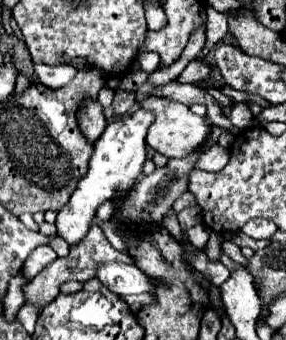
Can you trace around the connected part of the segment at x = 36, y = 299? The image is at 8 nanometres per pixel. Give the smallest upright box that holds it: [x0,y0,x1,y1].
[23,224,134,310]

